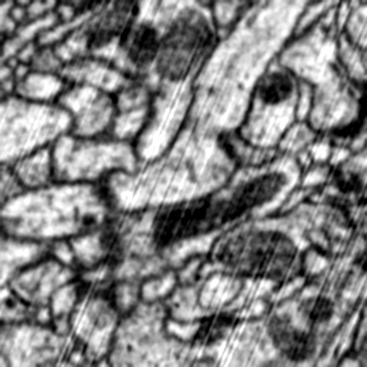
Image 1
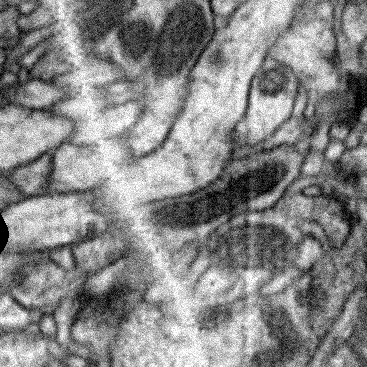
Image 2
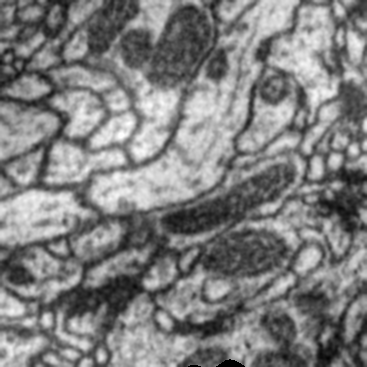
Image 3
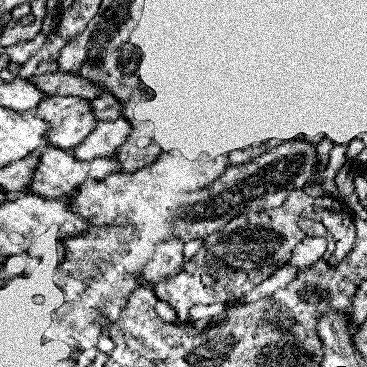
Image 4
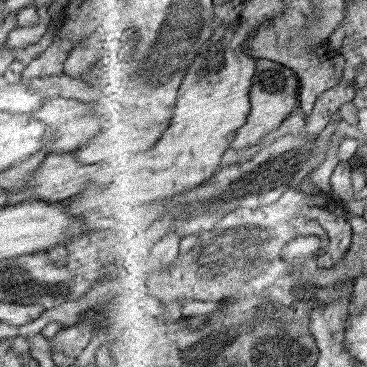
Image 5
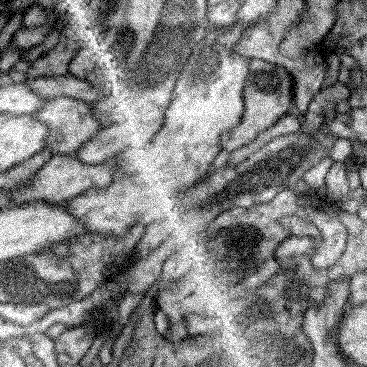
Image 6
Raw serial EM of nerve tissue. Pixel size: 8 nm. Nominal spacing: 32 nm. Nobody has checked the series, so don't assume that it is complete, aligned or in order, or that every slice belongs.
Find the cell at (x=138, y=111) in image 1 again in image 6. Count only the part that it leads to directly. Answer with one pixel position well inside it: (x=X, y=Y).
(x=103, y=150)

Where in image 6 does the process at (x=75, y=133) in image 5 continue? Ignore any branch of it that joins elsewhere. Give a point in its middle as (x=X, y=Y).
(x=71, y=124)

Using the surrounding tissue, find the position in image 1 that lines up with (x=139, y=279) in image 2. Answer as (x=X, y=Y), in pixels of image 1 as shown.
(x=135, y=272)

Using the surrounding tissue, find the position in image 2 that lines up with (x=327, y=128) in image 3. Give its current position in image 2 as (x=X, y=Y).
(x=324, y=120)

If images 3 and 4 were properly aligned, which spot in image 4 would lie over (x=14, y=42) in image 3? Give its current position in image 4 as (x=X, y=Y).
(x=10, y=49)

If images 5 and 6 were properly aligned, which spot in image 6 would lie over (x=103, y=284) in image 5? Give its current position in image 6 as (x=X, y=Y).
(x=105, y=284)

